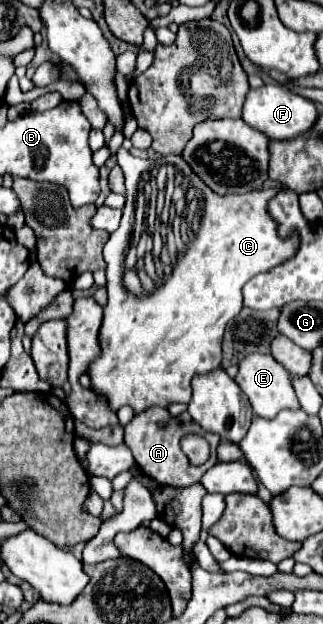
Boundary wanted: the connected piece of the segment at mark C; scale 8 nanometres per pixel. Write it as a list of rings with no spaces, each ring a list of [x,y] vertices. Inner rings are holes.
[[[122,147],[118,149],[118,153],[116,153],[116,157],[118,157],[118,165],[122,167],[122,171],[124,171],[124,175],[126,175],[126,205],[124,205],[124,209],[122,209],[122,221],[120,221],[120,227],[110,235],[110,239],[108,239],[108,243],[104,245],[104,260],[108,263],[108,267],[106,267],[106,289],[108,289],[108,303],[106,303],[106,307],[104,307],[104,319],[102,319],[102,325],[100,325],[100,331],[98,331],[98,341],[100,341],[100,355],[88,365],[88,377],[90,377],[90,389],[96,393],[96,395],[100,395],[100,397],[104,397],[106,399],[106,403],[108,403],[108,409],[112,411],[112,413],[116,413],[120,407],[124,407],[124,405],[128,405],[128,407],[132,407],[134,409],[134,415],[140,415],[142,411],[146,411],[146,409],[150,409],[150,407],[154,407],[154,405],[160,405],[160,407],[164,407],[164,409],[168,409],[168,405],[170,403],[190,403],[190,397],[192,397],[192,387],[190,387],[190,383],[192,383],[192,379],[196,377],[196,375],[206,375],[206,373],[210,373],[210,371],[214,371],[214,369],[218,369],[218,365],[222,363],[222,335],[224,335],[224,327],[226,327],[226,323],[230,321],[230,319],[234,319],[238,313],[240,313],[240,309],[242,309],[242,285],[246,283],[246,281],[250,281],[254,275],[258,275],[258,273],[264,273],[266,269],[272,269],[274,265],[278,265],[278,263],[282,263],[282,261],[286,261],[286,257],[292,257],[294,253],[296,253],[296,249],[298,249],[298,235],[294,235],[294,237],[290,237],[288,241],[280,241],[280,237],[278,237],[278,233],[276,233],[276,227],[278,225],[274,225],[274,221],[270,221],[270,217],[266,217],[266,201],[276,195],[281,188],[269,188],[264,189],[264,191],[250,191],[245,194],[238,195],[226,195],[226,197],[222,197],[222,195],[218,195],[218,193],[214,193],[210,187],[206,187],[196,173],[194,173],[191,167],[186,165],[186,162],[182,159],[180,161],[180,155],[169,155],[165,159],[167,162],[165,164],[172,164],[175,168],[181,172],[183,172],[183,176],[187,177],[192,183],[193,187],[195,187],[202,195],[204,205],[201,211],[201,220],[200,220],[200,229],[198,229],[198,233],[196,233],[196,237],[190,241],[190,245],[188,245],[188,251],[178,259],[178,263],[176,263],[176,267],[174,267],[174,271],[172,271],[172,275],[166,279],[166,283],[162,283],[152,295],[148,295],[148,293],[144,293],[142,297],[134,297],[134,295],[130,295],[128,291],[126,291],[126,287],[124,287],[124,283],[122,283],[122,265],[124,265],[124,255],[126,255],[126,251],[128,251],[128,247],[130,247],[130,239],[132,239],[132,225],[134,225],[134,201],[136,201],[136,191],[138,191],[138,184],[141,180],[142,173],[144,171],[150,171],[152,169],[152,163],[148,159],[141,159],[136,157],[130,157],[130,153],[128,151],[122,151]]]

